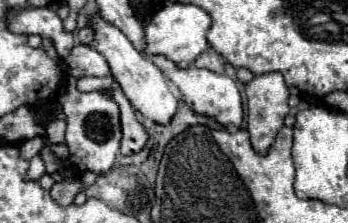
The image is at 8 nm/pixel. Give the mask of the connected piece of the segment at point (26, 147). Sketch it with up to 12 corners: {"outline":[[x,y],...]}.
{"outline":[[33,138],[17,146],[19,156],[31,160],[43,148],[43,138]]}

